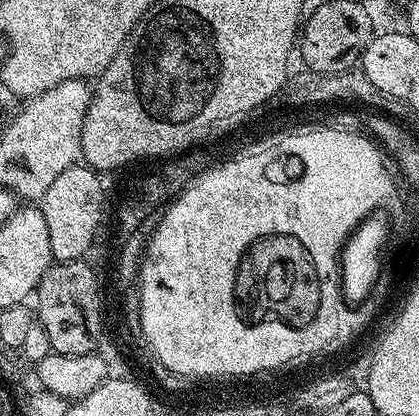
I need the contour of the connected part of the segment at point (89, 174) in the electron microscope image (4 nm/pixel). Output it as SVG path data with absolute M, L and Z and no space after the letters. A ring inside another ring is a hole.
M76 164L65 168L65 172L61 172L61 176L57 176L57 180L53 180L53 184L49 184L49 188L44 192L41 209L45 216L45 224L49 227L51 257L56 263L80 261L80 250L83 250L84 246L87 246L87 242L100 233L99 225L103 222L103 182L99 178L102 177L90 166Z

